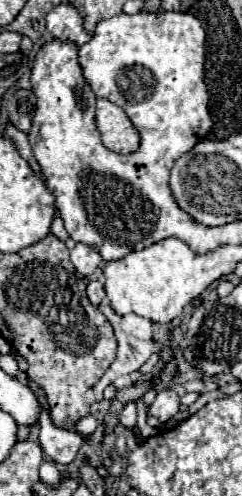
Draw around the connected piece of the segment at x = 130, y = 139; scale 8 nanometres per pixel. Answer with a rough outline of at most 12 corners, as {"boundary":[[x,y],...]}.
{"boundary":[[99,98],[95,112],[103,144],[119,154],[139,148],[127,114]]}

